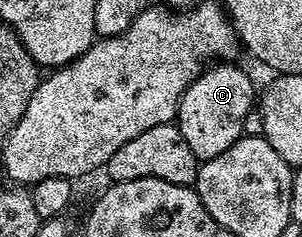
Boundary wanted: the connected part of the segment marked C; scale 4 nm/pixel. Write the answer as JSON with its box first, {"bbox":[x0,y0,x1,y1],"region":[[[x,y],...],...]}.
{"bbox":[176,61,256,161],"region":[[[218,61],[207,66],[202,74],[188,85],[188,89],[178,102],[178,118],[176,125],[180,133],[184,133],[184,141],[188,141],[192,153],[196,153],[199,161],[212,157],[220,157],[224,149],[231,147],[237,139],[243,136],[244,117],[255,110],[256,91],[254,83],[230,61]]]}

